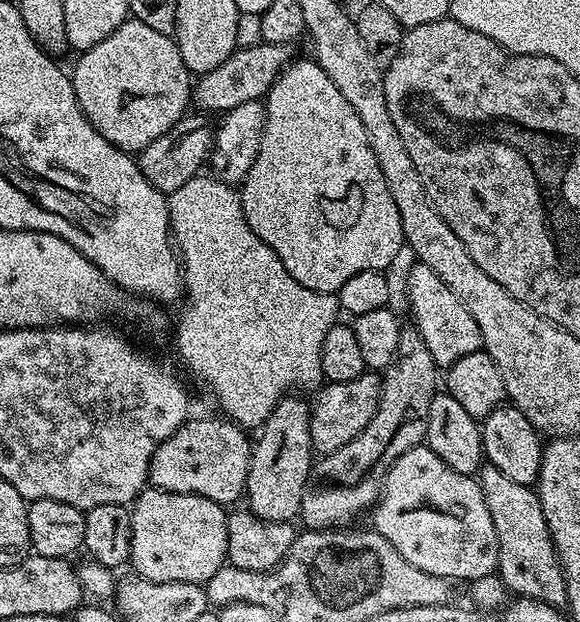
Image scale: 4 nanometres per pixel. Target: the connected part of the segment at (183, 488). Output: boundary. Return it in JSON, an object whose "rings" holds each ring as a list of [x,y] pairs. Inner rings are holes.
{"rings":[[[204,417],[198,418],[197,421],[189,419],[184,422],[182,427],[178,427],[178,431],[174,431],[174,435],[170,435],[170,439],[163,441],[154,451],[152,462],[148,468],[148,480],[151,488],[161,489],[167,493],[198,495],[216,501],[225,507],[236,503],[231,503],[231,501],[236,501],[239,497],[241,500],[245,496],[244,488],[252,458],[253,442],[250,440],[249,434],[235,421],[223,420],[219,421],[216,417],[210,418],[209,421]]]}

